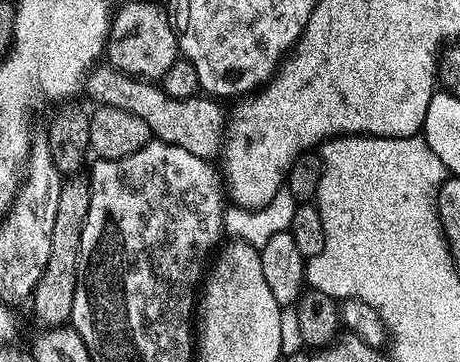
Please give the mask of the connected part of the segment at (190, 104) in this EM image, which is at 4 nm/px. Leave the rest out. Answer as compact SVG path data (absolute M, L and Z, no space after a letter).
M100 63L86 77L86 93L96 100L97 106L118 107L138 115L146 123L149 134L155 140L165 141L174 147L183 147L190 155L208 159L219 150L222 132L226 127L226 113L219 109L217 102L207 95L197 95L190 99L174 99L166 95L159 84L151 80L123 73L113 65Z

